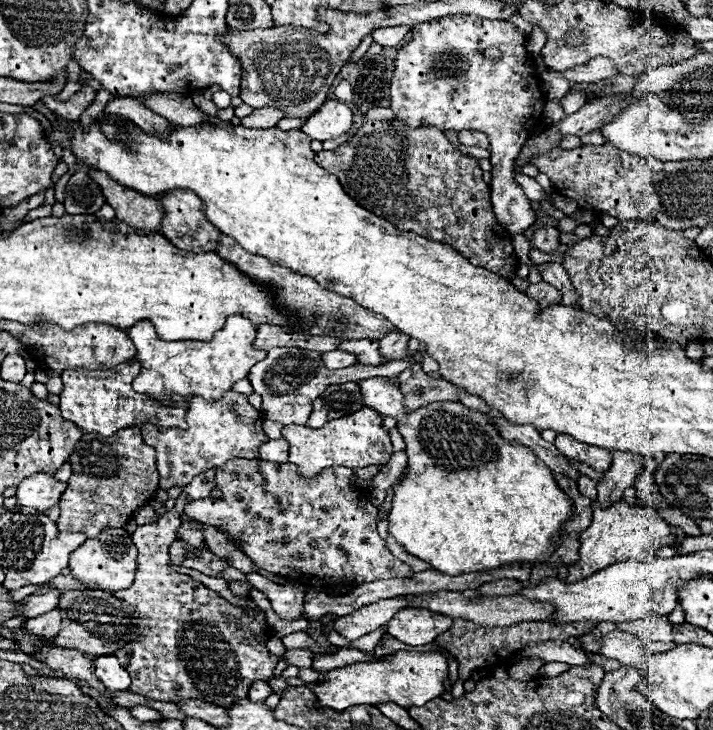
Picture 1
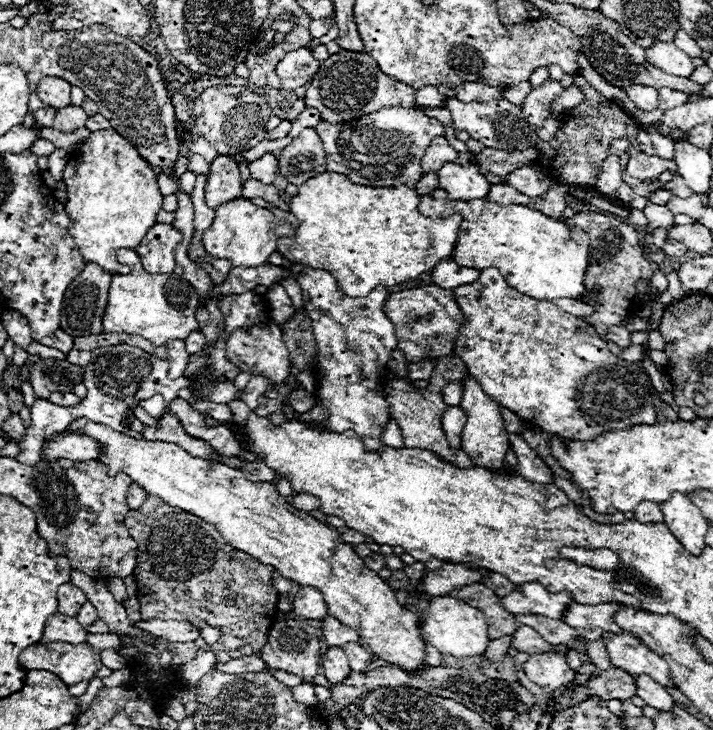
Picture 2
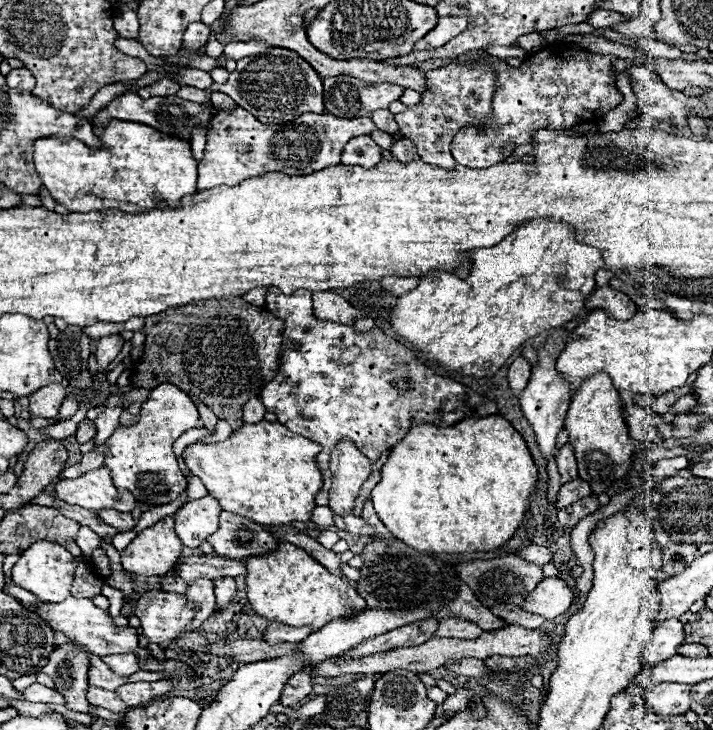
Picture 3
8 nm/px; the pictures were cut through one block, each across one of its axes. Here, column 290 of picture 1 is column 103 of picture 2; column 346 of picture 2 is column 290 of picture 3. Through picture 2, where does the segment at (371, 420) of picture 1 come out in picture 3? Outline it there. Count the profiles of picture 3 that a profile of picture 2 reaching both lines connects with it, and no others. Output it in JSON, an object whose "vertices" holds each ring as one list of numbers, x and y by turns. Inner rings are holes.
{"vertices":[[280,540,278,552,272,552,270,556,254,556,254,560,246,560,246,566,248,602,258,616,272,622,282,622,292,628,310,626,310,630,316,632,330,620,356,616,362,612,362,608,368,608,362,596,358,596,358,592,348,584,348,580,330,574,310,554,302,552,302,548,294,544]]}

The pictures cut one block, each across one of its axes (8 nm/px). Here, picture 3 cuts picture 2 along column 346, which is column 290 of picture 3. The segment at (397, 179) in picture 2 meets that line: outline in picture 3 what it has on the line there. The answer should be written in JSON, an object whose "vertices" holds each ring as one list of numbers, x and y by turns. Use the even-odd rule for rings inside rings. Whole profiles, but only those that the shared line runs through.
{"vertices":[[244,108,216,110,210,120,208,142,204,158,198,162,198,188,210,190,216,186,234,186,246,178,254,178,266,172,280,172,284,176,306,176,326,166,340,164,344,144,360,134,376,130,370,118,342,120,330,114,302,114,292,122,280,126,266,126,258,122]]}

